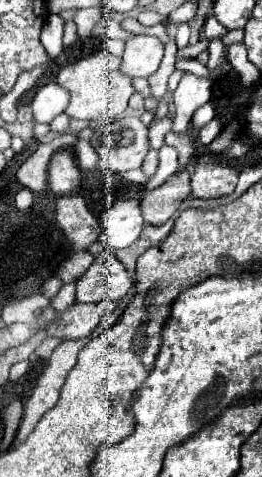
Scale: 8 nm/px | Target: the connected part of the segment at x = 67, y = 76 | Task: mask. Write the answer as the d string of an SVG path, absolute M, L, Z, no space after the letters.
M103 49L99 53L93 53L85 59L75 61L71 65L65 65L59 71L57 83L63 89L67 89L71 95L69 105L65 109L65 113L71 119L87 119L87 121L97 119L103 123L111 123L123 115L123 111L127 109L129 97L133 95L133 85L131 85L131 77L127 77L119 71L119 63L121 63L121 57Z

